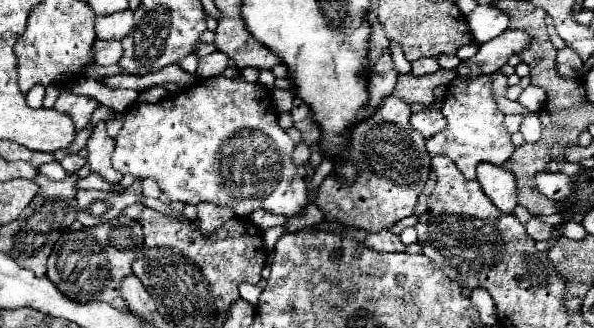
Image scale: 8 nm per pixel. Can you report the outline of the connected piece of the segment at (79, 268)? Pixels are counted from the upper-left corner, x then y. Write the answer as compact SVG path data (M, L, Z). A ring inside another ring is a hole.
M125 215L95 227L83 227L79 221L75 221L55 243L47 263L47 277L71 301L105 301L115 309L129 309L119 287L123 279L133 275L131 263L141 251L143 229L139 221L127 219Z

